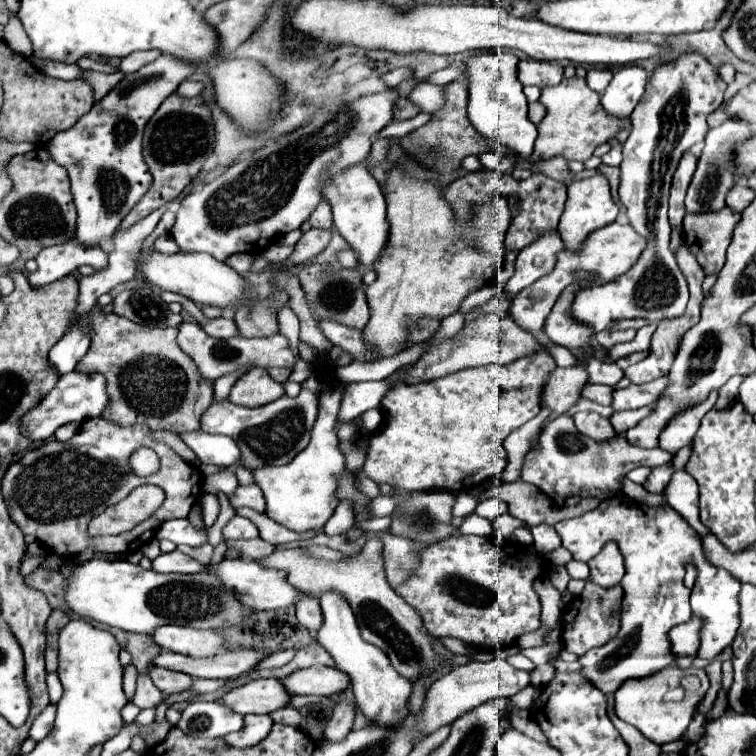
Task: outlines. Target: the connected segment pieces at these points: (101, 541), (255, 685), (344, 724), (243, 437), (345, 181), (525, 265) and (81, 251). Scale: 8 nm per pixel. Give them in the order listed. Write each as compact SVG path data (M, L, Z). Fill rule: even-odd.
M93 418L82 423L70 442L46 442L26 452L20 462L14 462L2 480L2 494L8 504L10 518L20 526L24 534L32 534L52 554L68 554L68 558L74 558L88 548L112 554L128 554L132 550L140 550L148 540L154 538L154 532L166 520L188 516L194 504L190 496L194 492L200 492L200 480L202 474L198 474L192 464L184 462L172 448L154 442L150 438L150 430L144 424L118 426L102 418ZM142 446L154 448L154 452L160 456L158 474L132 476L128 468L128 456ZM142 484L156 484L166 492L164 504L152 518L138 524L134 532L126 532L120 536L88 536L88 522L94 516L104 512L104 508L118 504Z
M260 678L252 680L240 688L234 688L220 698L222 704L228 704L238 714L270 714L274 710L286 708L292 694L284 688L278 678Z
M338 702L334 708L334 714L328 722L328 726L324 728L324 740L328 742L336 742L336 740L344 740L344 736L348 736L348 732L352 730L352 722L354 722L354 704L346 704L346 702Z
M314 372L312 376L308 376L302 382L302 390L296 398L290 398L284 394L278 400L258 406L258 408L236 406L228 400L220 402L220 404L214 402L202 416L202 430L208 434L226 434L226 436L234 438L236 444L240 446L242 456L240 456L240 464L232 464L224 472L206 476L203 485L204 491L210 494L224 492L224 494L232 496L234 490L238 488L236 468L256 470L256 468L262 468L268 464L282 466L282 464L288 464L298 452L302 452L310 442L310 430L312 430L312 424L318 414L318 394L326 386L328 386L328 378L324 380L324 376Z
M354 166L342 172L324 188L324 198L330 202L334 212L334 228L358 254L362 270L374 270L374 262L380 258L388 244L388 220L386 220L386 200L382 188L372 178L364 166Z
M558 230L540 234L532 244L528 244L524 250L518 252L518 258L514 264L516 272L506 284L498 285L500 286L498 298L502 298L504 294L514 296L516 292L526 288L528 284L534 284L534 280L538 280L540 276L548 274L554 268L552 264L556 258L556 250L560 252L564 247L560 232L558 234L556 232Z
M76 238L68 240L66 244L42 248L34 260L38 264L38 270L32 272L28 280L30 284L40 286L72 274L82 264L88 264L94 270L104 270L108 266L108 256L102 248L84 248L76 242Z

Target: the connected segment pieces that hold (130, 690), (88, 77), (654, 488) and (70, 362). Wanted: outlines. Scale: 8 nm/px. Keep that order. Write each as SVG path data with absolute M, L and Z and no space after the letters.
M131 662L126 667L124 671L124 676L123 676L123 688L124 688L126 697L128 698L128 701L131 701L134 696L136 683L137 683L137 677L138 677L138 672L134 664Z
M84 70L82 72L82 78L84 82L88 82L92 86L92 92L94 92L94 100L102 100L122 78L124 74L122 72L114 72L114 74L100 74L100 72L90 72L90 70Z
M666 464L666 466L660 466L660 468L654 468L654 470L650 472L650 476L646 478L646 482L642 484L642 488L644 488L646 492L652 492L652 494L662 494L662 490L664 490L666 484L670 482L672 474L674 474L674 470L672 470L668 464Z
M72 326L50 350L48 362L52 364L52 368L64 376L68 372L72 372L76 368L76 364L82 360L82 356L88 352L90 346L90 336L88 336L88 328L78 328Z

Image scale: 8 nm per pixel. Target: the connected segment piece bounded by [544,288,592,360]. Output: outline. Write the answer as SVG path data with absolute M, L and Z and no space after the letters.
M568 288L568 292L562 294L556 308L544 322L544 334L552 342L566 346L580 360L588 360L590 354L584 352L584 344L592 342L592 332L588 332L586 326L582 326L580 322L576 322L568 316L568 308L570 308L572 300L574 300L574 290Z

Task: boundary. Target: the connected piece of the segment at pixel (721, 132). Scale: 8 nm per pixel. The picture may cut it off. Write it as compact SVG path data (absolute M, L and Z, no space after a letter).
M728 118L722 126L712 128L706 134L706 146L702 150L698 168L694 172L694 178L686 194L686 212L716 212L726 206L726 194L740 182L736 180L736 176L732 176L732 164L730 164L732 160L728 152L732 152L732 144L738 144L748 136L752 136L750 124L744 124L744 120L732 120L732 118Z

